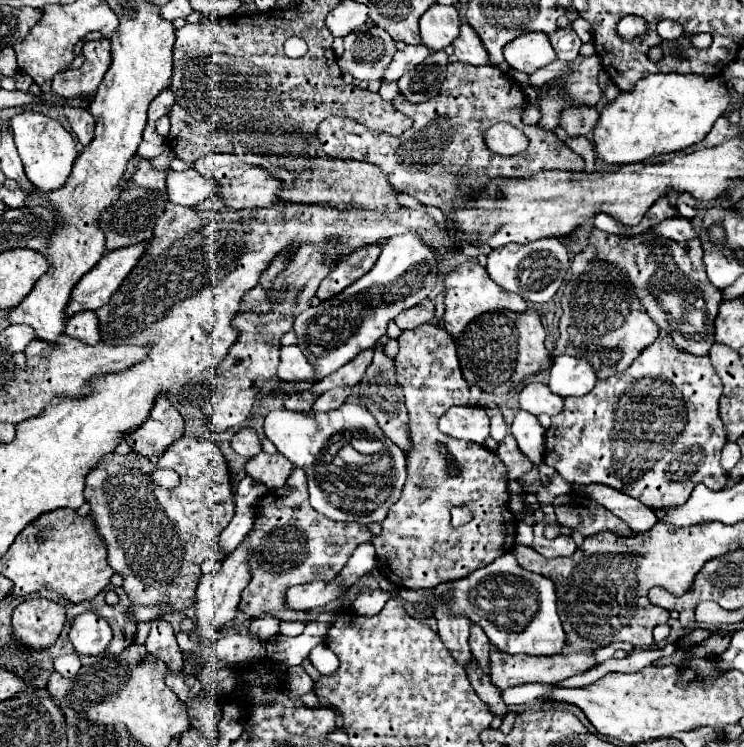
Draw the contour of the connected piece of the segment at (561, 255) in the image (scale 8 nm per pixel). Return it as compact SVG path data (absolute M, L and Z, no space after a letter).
M556 238L534 240L534 244L506 244L506 248L496 248L488 254L486 266L490 278L496 284L534 304L548 302L558 292L568 268L570 268L570 254L566 246L560 244Z

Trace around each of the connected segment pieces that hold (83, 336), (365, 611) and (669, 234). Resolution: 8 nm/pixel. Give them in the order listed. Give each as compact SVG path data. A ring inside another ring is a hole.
M92 310L86 312L76 312L74 316L70 316L66 330L68 336L78 338L86 344L98 344L100 342L100 332L98 332L98 316Z
M364 588L358 598L352 604L352 611L362 616L372 616L378 614L382 610L382 606L386 604L386 600L392 596L394 592L382 592L382 590L370 590Z
M674 218L674 220L664 220L656 226L656 232L664 238L672 238L676 242L684 242L684 240L694 240L698 238L694 226L692 226L692 220L690 218Z

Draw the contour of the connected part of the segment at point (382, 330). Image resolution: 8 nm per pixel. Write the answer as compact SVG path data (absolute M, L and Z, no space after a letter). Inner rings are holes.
M406 232L406 234L400 234L396 238L390 238L382 246L382 254L368 274L364 274L360 280L350 284L338 296L332 296L330 300L322 300L318 306L310 306L306 312L298 314L294 318L292 330L298 336L298 346L302 348L306 358L314 366L318 366L316 380L322 380L330 372L338 370L340 366L350 362L354 356L358 356L362 350L374 348L376 342L386 334L388 322L394 320L402 310L412 308L414 304L428 298L428 294L436 286L436 280L438 280L438 266L436 266L434 250L426 248L426 244L422 244L422 240L418 240L418 236L414 236L414 232Z

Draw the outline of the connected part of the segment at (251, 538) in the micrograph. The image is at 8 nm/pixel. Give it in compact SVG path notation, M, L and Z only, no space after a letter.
M294 468L290 478L282 488L276 488L274 492L274 502L272 502L272 490L268 490L260 502L254 508L254 524L252 530L246 536L246 542L252 546L252 558L250 558L250 584L242 590L242 600L240 600L240 610L248 618L262 616L262 612L270 612L272 616L288 622L310 622L310 612L294 612L292 608L286 608L282 602L282 594L286 596L286 588L294 584L304 584L312 580L328 580L340 574L340 570L346 566L348 558L352 552L372 540L372 532L366 526L360 526L358 522L334 522L322 514L318 514L310 502L308 502L308 488L306 488L306 474L300 468Z

